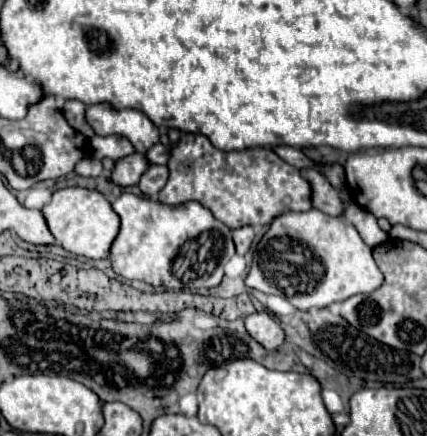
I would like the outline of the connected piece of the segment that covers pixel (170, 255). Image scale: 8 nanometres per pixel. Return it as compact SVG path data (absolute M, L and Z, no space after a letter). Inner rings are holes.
M124 192L112 203L112 209L120 215L122 225L110 249L110 261L114 271L126 279L140 279L154 287L166 287L174 291L210 289L222 281L224 265L236 253L230 229L196 201L190 201L188 205L164 205ZM200 235L204 235L204 259L198 259L198 265L190 269L190 277L176 277L172 265L180 255L182 245L198 239Z

